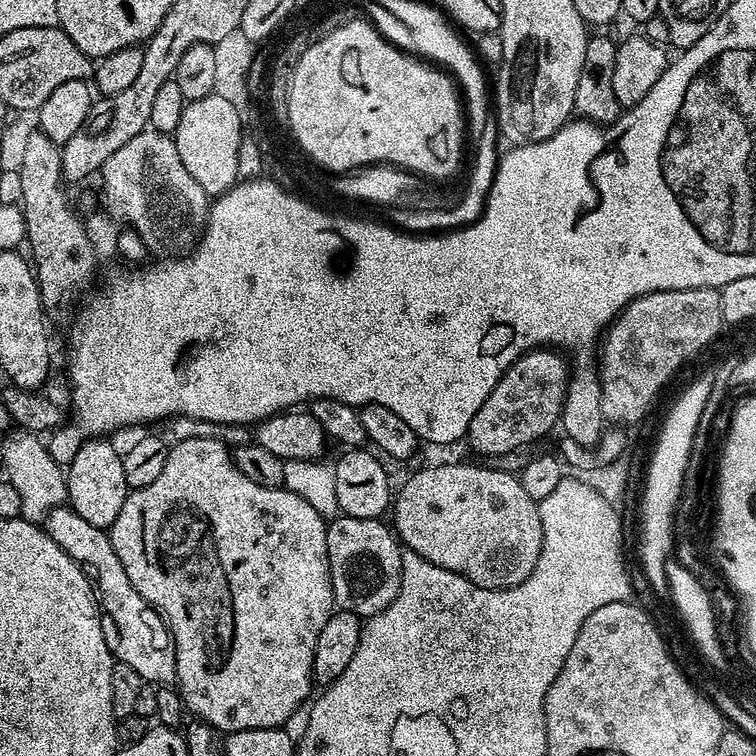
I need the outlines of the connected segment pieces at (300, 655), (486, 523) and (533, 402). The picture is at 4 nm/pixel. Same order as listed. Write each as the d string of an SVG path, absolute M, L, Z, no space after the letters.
M188 436L168 449L168 461L162 466L162 474L150 482L150 486L133 488L118 518L110 529L112 545L126 566L126 578L142 594L142 598L161 616L168 626L172 642L176 646L176 679L178 695L183 707L188 708L203 722L221 733L241 732L247 728L278 728L296 712L296 707L308 696L308 679L313 679L312 659L318 634L334 611L336 599L332 589L332 567L328 561L328 524L325 517L298 493L288 488L258 486L237 466L233 453L220 440L212 436Z
M436 464L414 473L401 488L399 485L390 516L396 519L394 531L407 551L426 558L426 562L442 570L466 576L480 588L518 586L534 570L544 541L537 501L522 490L519 479L513 473L511 476L476 464Z
M556 350L525 352L505 370L498 386L494 386L490 398L482 402L468 427L466 440L472 443L474 451L484 456L504 456L519 448L527 449L536 441L545 439L551 433L548 431L561 423L570 368L564 365L559 354Z

